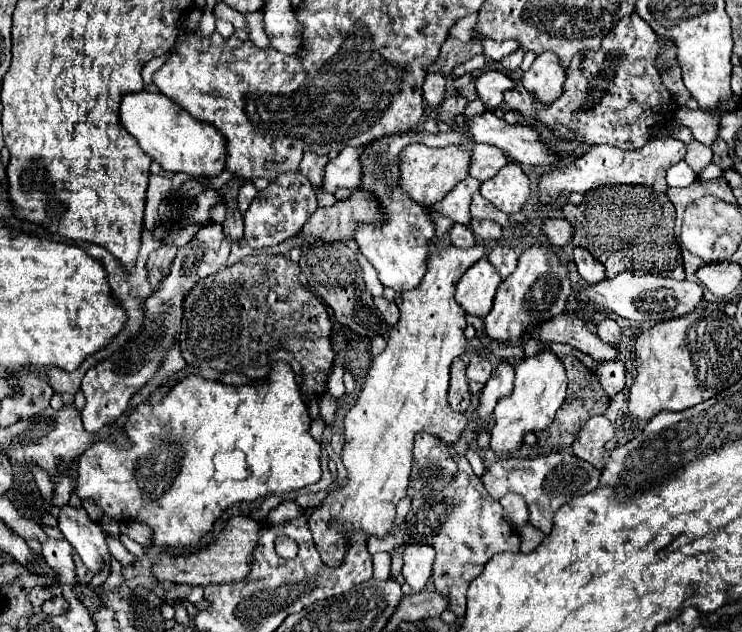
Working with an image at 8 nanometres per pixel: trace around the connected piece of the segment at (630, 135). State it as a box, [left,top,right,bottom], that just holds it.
[505,13,677,149]

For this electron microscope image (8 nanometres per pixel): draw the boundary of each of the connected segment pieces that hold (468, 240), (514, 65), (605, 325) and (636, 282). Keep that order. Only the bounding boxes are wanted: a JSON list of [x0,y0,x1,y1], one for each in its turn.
[[449,223,475,249],[501,49,525,71],[597,319,623,347],[577,271,703,321]]

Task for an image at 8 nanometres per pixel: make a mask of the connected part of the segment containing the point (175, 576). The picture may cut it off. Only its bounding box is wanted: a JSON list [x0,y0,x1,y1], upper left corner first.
[153,515,259,587]

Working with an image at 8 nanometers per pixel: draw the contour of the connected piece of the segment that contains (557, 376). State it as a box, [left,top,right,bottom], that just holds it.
[491,349,567,455]

